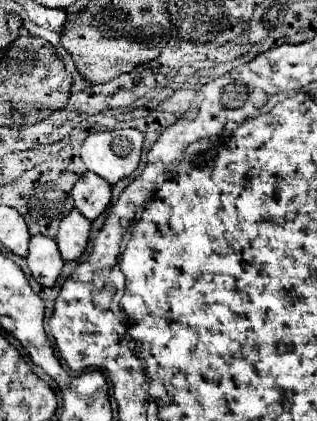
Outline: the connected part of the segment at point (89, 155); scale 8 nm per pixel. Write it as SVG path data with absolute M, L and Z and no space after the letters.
M135 128L95 132L87 136L81 148L81 160L87 170L99 174L109 184L117 184L121 178L127 178L137 170L143 140L143 132Z

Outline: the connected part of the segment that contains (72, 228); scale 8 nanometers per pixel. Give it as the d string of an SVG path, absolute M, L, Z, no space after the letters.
M73 208L61 220L59 234L57 234L57 244L59 244L63 260L79 260L81 258L81 254L87 250L89 232L91 232L91 222L77 208Z

